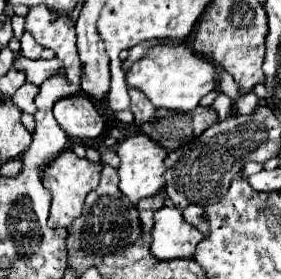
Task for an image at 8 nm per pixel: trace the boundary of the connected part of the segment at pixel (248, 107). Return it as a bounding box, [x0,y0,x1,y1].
[230,92,258,116]

